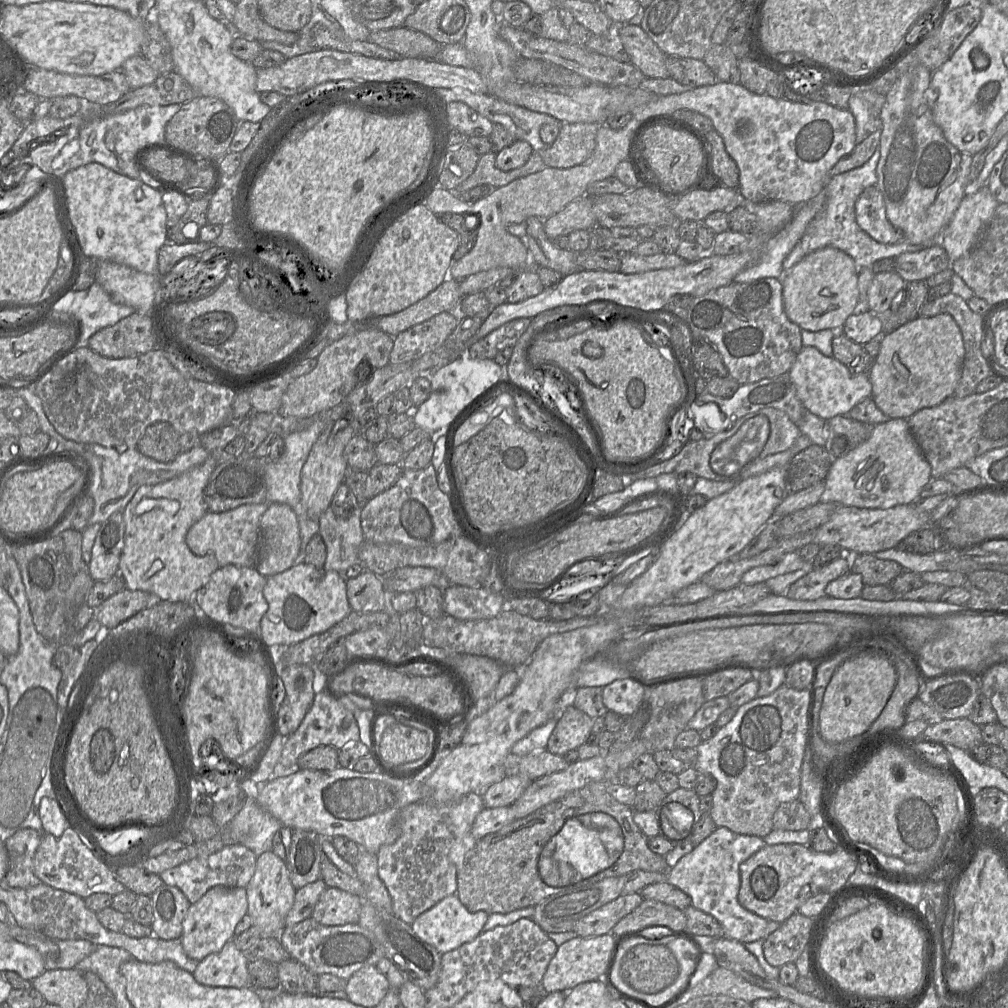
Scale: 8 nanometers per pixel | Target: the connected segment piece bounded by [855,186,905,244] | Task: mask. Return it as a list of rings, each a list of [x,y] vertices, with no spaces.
[[[869,186],[860,194],[855,202],[855,218],[859,227],[877,242],[905,241],[902,231],[887,219],[884,199],[877,186]]]

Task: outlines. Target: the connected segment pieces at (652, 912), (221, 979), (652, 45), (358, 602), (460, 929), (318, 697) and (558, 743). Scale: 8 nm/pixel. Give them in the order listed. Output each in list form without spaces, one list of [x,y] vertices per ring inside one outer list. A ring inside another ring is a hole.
[[[643,899],[636,909],[616,924],[611,933],[625,940],[660,926],[687,928],[684,910],[656,900]]]
[[[232,939],[219,952],[199,961],[192,974],[205,986],[244,988],[249,987],[248,963],[249,956]]]
[[[624,24],[620,37],[630,62],[646,77],[668,78],[666,55],[639,25]]]
[[[364,570],[360,575],[346,581],[347,598],[352,610],[357,612],[386,611],[399,614],[391,607],[390,592],[384,588],[383,579],[375,573]]]
[[[456,894],[449,895],[432,908],[418,916],[411,927],[426,943],[436,948],[441,954],[452,951],[478,937],[487,922],[489,914],[485,911],[470,912]]]
[[[320,682],[318,692],[315,694],[313,703],[300,726],[294,733],[285,737],[280,759],[269,780],[287,776],[297,771],[299,769],[297,766],[298,759],[318,746],[328,745],[341,750],[358,741],[360,741],[360,730],[353,713],[339,701],[339,697],[334,696],[329,689],[323,688]]]
[[[572,705],[568,706],[556,720],[546,750],[561,756],[570,750],[576,750],[592,739],[593,725],[592,717]]]

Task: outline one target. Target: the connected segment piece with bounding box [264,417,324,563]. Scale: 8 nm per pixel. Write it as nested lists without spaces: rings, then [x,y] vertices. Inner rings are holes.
[[[311,417],[314,421],[306,429],[293,432],[284,438],[285,450],[278,461],[267,461],[264,464],[264,480],[266,485],[267,503],[283,503],[289,505],[296,513],[299,522],[300,553],[296,563],[304,562],[304,552],[310,539],[319,531],[319,519],[308,516],[301,499],[301,469],[308,457],[313,444],[324,430],[324,417]]]

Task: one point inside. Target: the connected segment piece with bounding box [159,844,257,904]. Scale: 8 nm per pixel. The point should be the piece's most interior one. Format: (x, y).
(233, 866)

